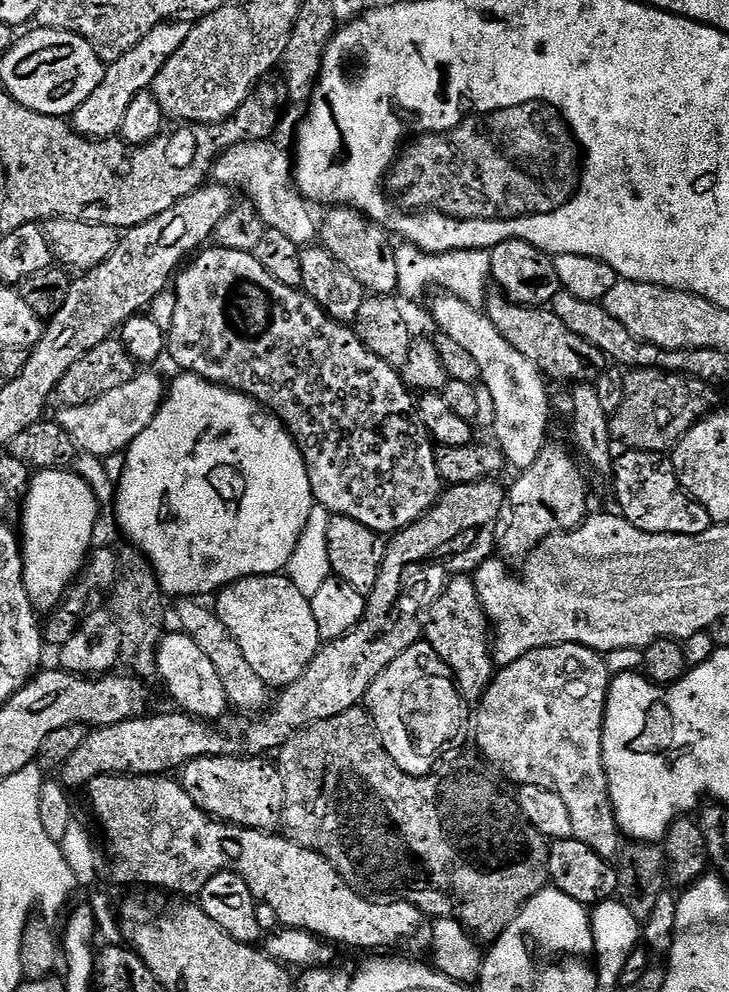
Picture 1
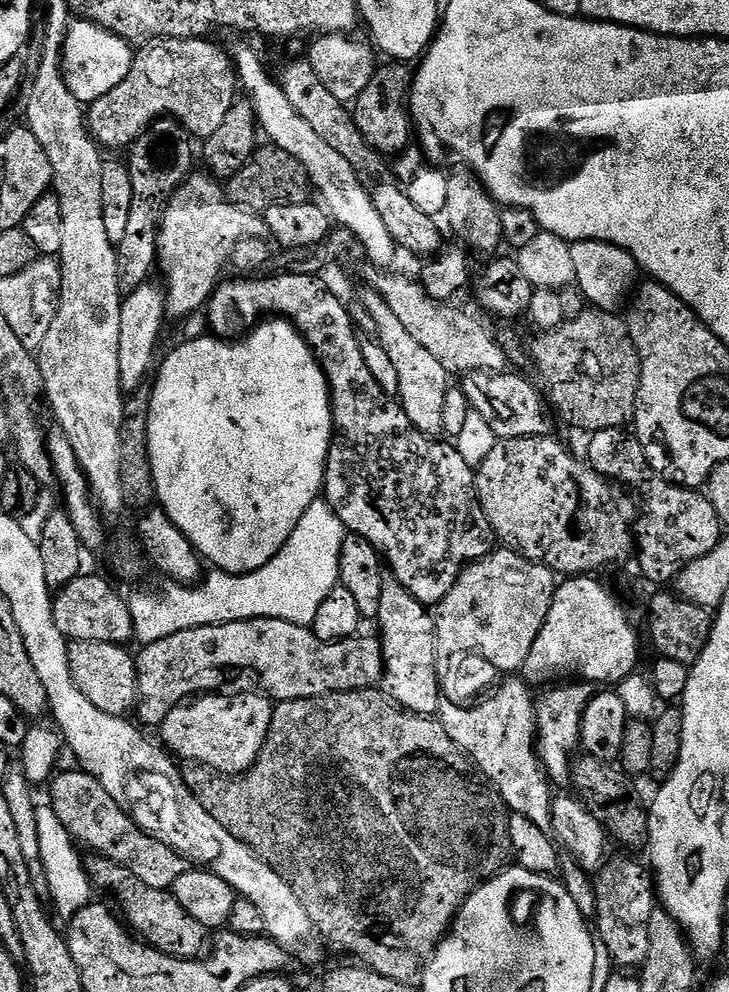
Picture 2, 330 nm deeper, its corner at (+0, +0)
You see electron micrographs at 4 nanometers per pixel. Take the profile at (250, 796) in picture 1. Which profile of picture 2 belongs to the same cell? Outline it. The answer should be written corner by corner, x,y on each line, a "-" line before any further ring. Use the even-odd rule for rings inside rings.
259,690
224,695
205,694
170,710
158,726
158,740
173,757
189,760
189,765
203,766
216,774
243,774
256,765
268,741
274,704

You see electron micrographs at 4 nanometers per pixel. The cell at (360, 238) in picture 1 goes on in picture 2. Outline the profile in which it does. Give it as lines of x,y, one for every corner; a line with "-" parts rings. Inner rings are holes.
404,62
384,63
377,67
366,90
358,94
351,109
358,130
362,130
362,138
366,138
366,142
370,142
374,150
383,152
385,156
392,158
397,154
407,152
414,140
414,125
410,111
410,93
414,72

